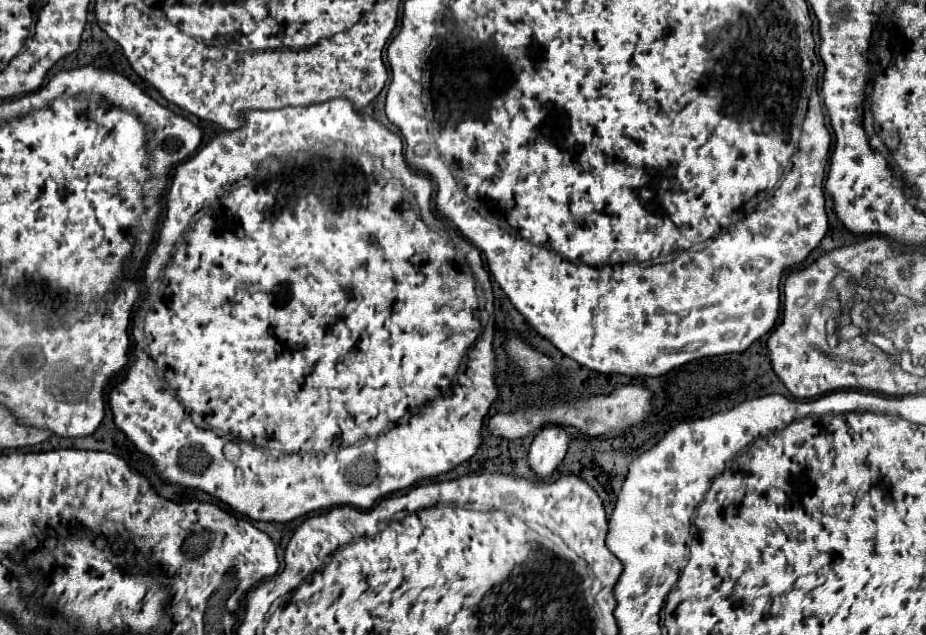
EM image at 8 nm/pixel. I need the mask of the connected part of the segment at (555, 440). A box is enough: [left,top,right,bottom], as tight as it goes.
[528,426,570,478]

